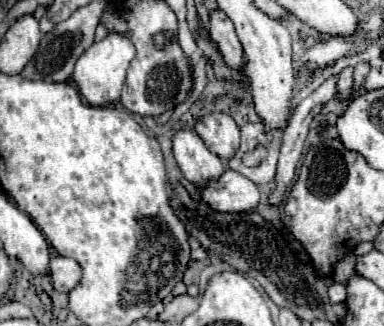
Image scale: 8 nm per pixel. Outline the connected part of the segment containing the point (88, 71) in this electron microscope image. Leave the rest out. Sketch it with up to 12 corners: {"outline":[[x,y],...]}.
{"outline":[[108,34],[78,58],[72,80],[94,106],[118,102],[134,44]]}

